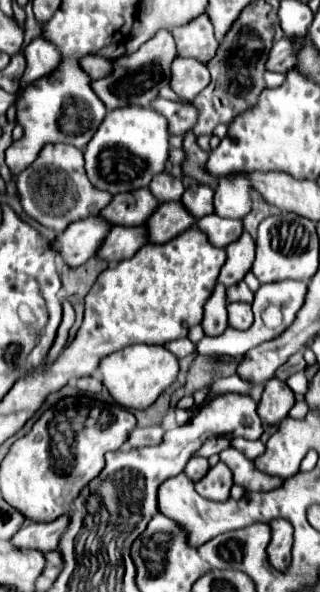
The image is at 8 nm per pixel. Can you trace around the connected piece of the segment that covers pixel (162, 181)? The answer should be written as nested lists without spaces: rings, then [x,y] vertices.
[[[162,173],[162,175],[156,175],[148,187],[152,191],[152,195],[164,203],[164,201],[180,201],[182,193],[184,193],[184,185],[180,179],[168,175],[168,173]]]

